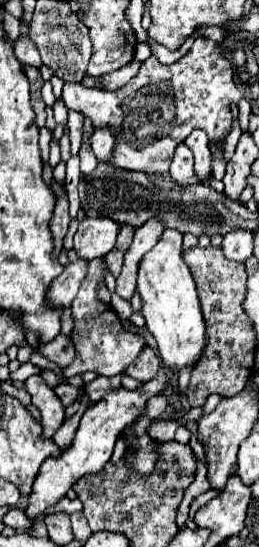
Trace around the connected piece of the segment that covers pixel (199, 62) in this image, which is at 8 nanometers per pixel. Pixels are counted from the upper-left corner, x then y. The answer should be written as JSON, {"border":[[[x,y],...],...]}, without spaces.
{"border":[[[195,39],[191,51],[173,65],[161,65],[151,55],[141,63],[139,73],[115,93],[66,82],[61,95],[67,109],[81,111],[93,121],[95,129],[111,127],[117,143],[109,163],[117,169],[167,175],[175,147],[183,143],[191,131],[203,129],[209,143],[217,147],[213,153],[213,177],[221,179],[225,175],[227,161],[223,157],[223,141],[231,131],[231,103],[237,103],[243,95],[233,81],[231,63],[211,39]]]}

